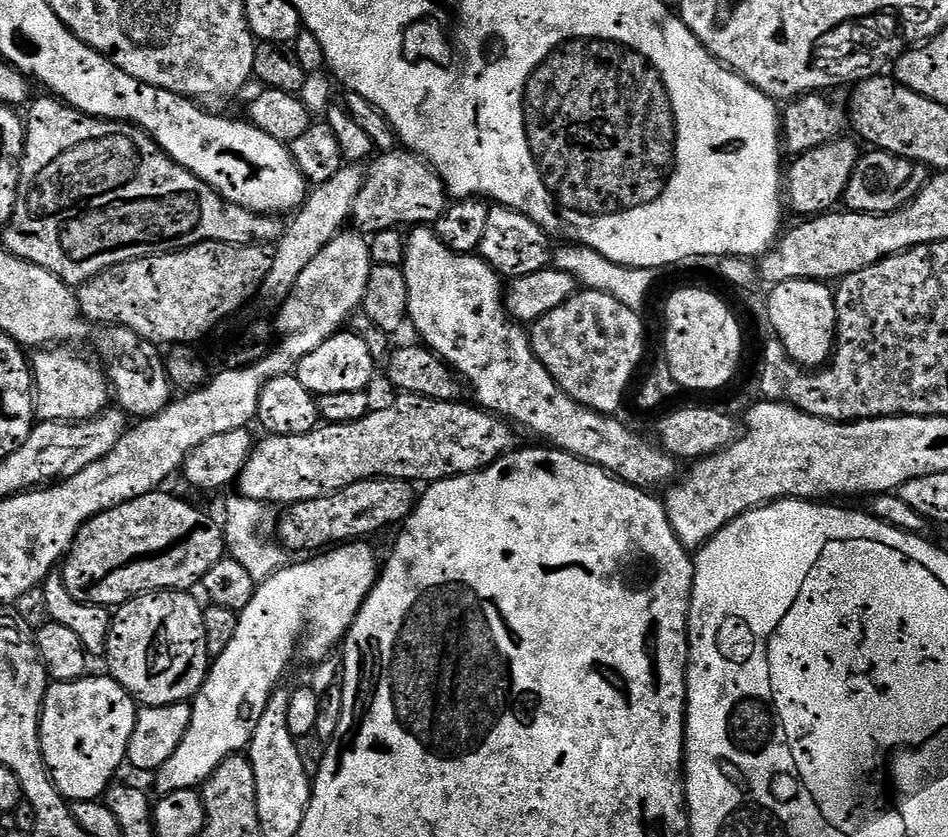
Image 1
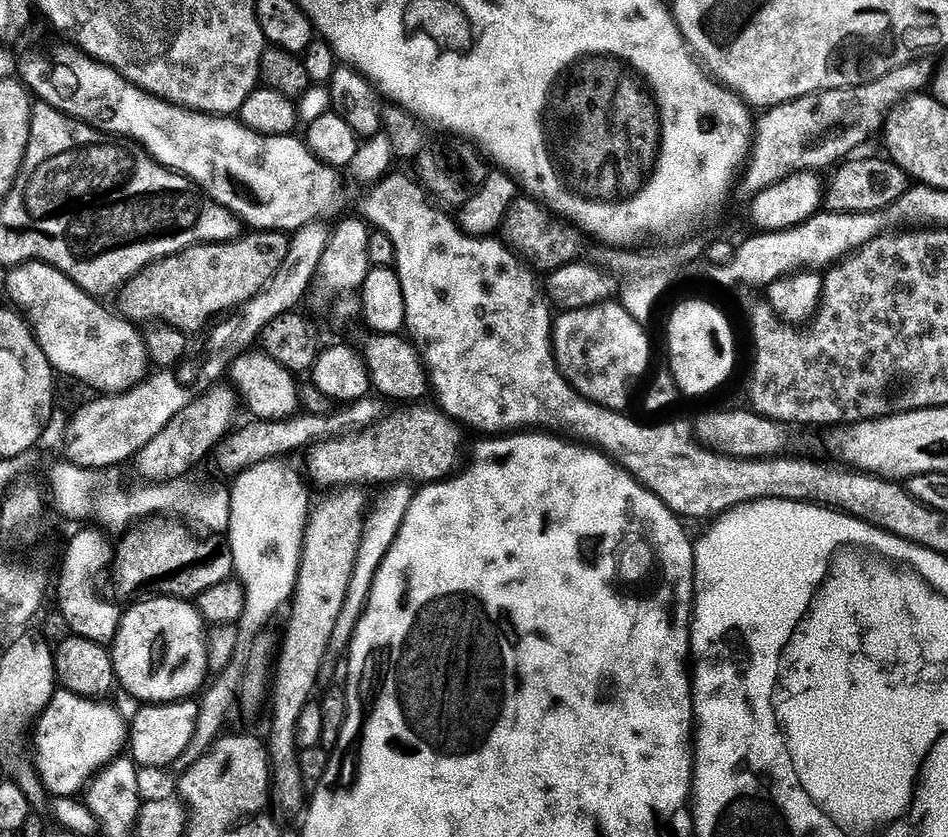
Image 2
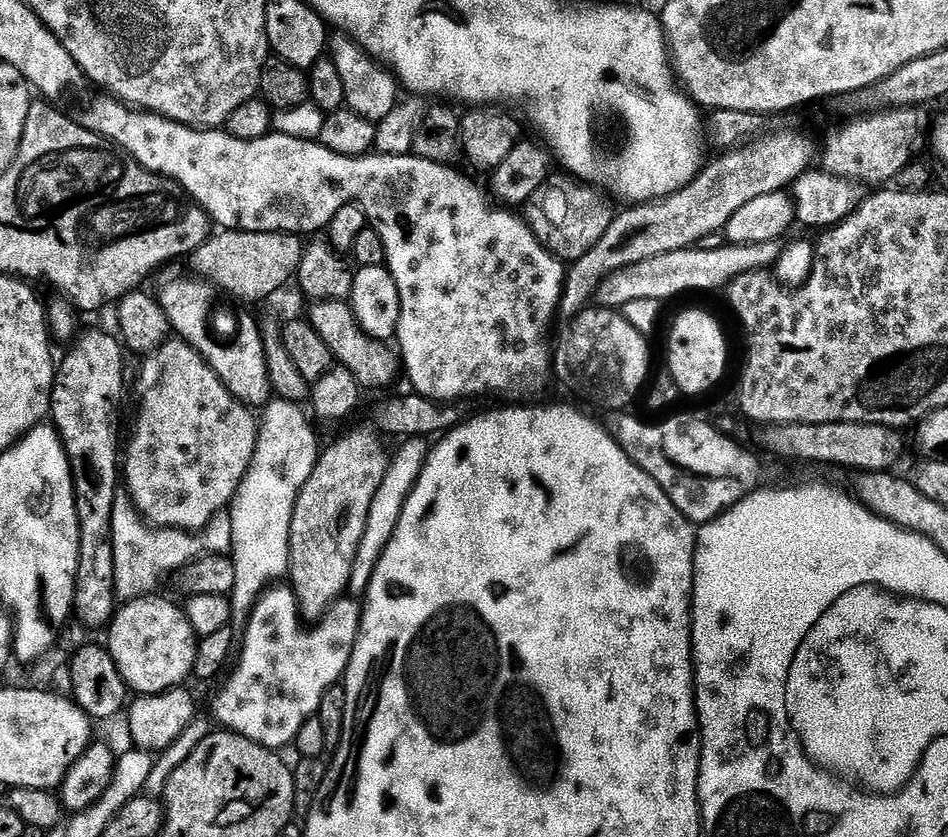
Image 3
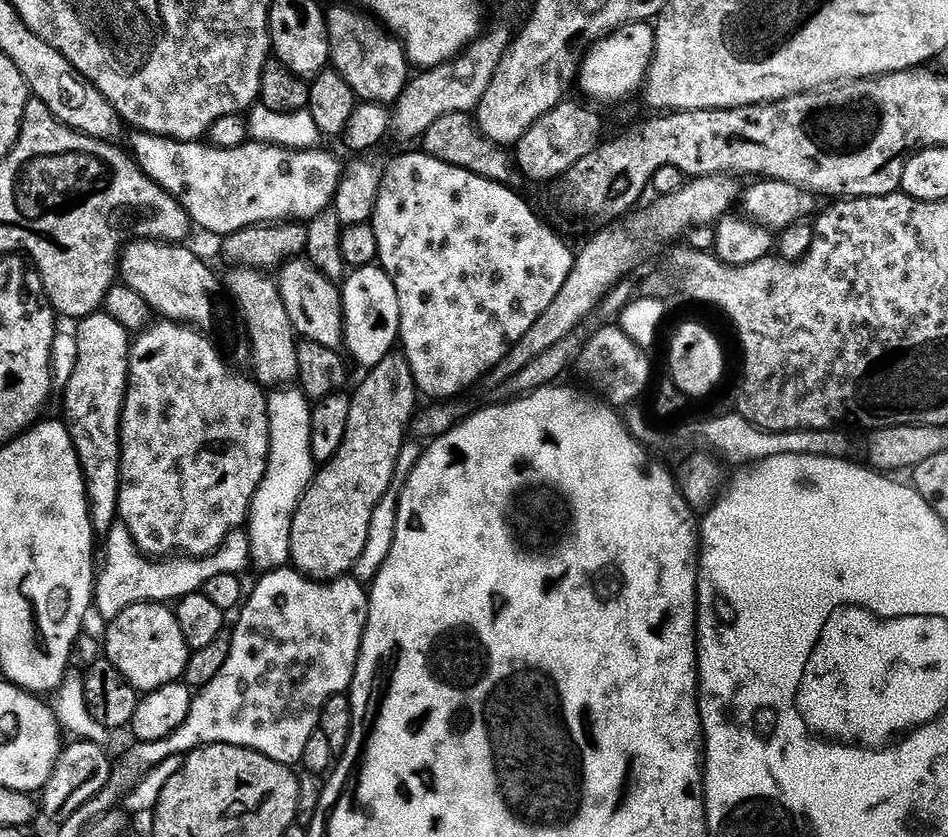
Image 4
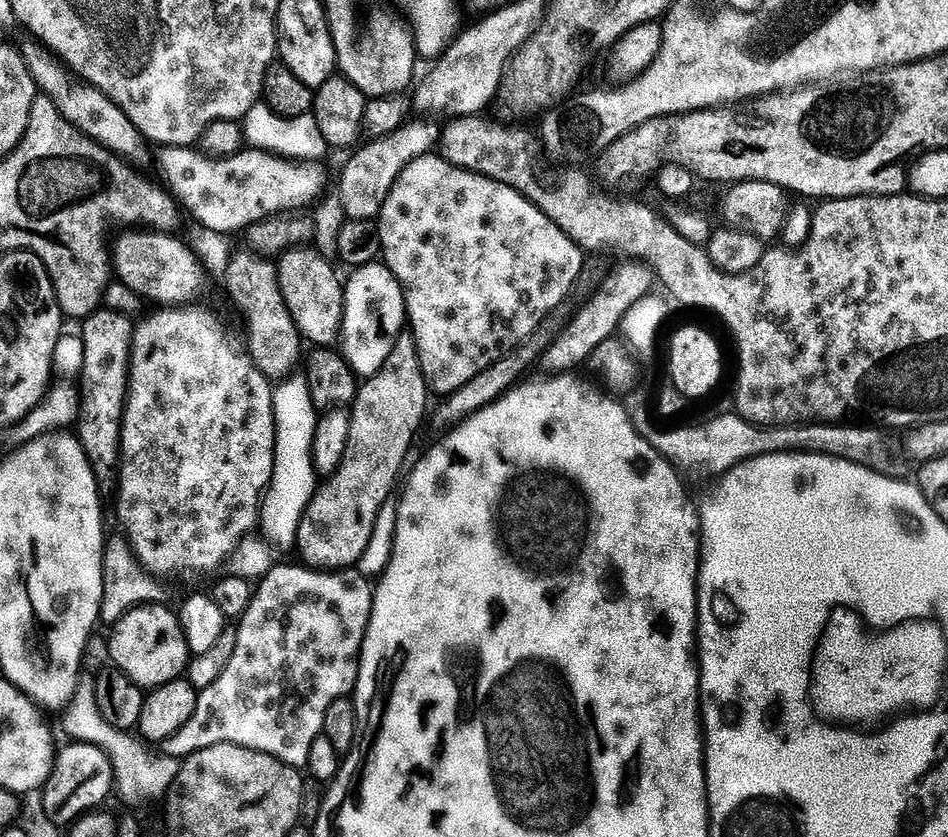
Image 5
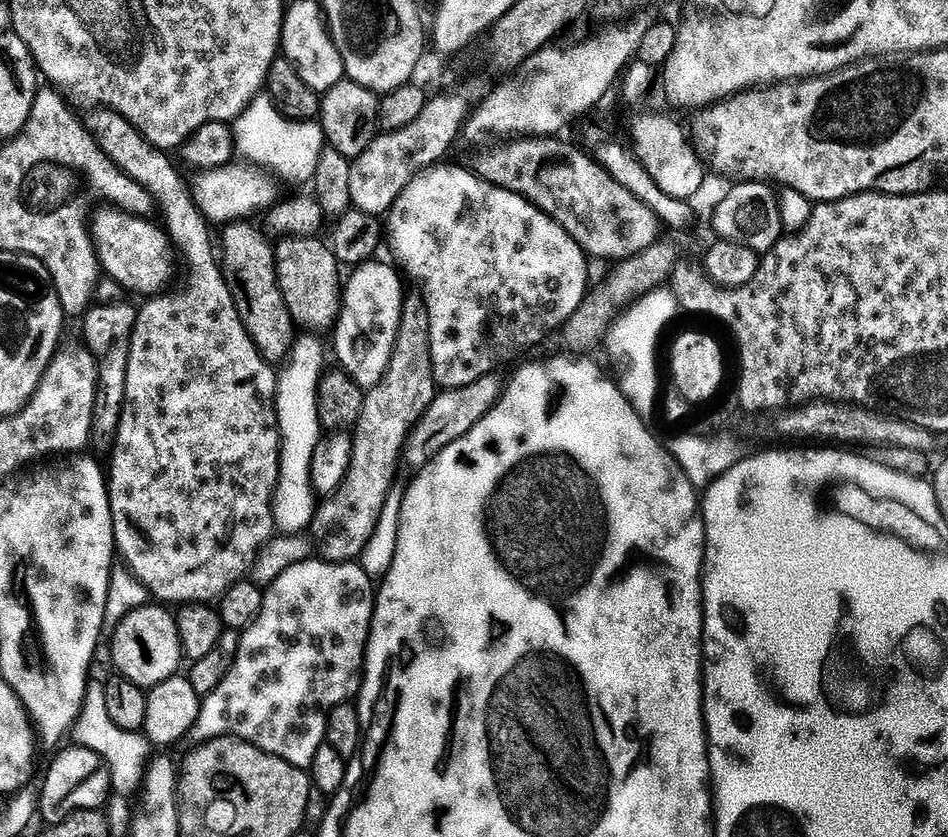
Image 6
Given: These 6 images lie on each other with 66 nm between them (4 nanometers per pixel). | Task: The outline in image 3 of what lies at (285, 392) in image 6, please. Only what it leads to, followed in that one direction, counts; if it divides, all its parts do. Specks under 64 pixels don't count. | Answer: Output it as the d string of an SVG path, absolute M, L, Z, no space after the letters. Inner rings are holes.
M279 398L273 399L263 409L265 412L264 416L262 412L256 457L252 460L248 475L240 484L240 491L230 505L233 522L230 559L237 570L237 581L230 593L231 627L236 630L247 628L252 608L266 589L287 577L290 572L288 563L294 506L322 451L321 445L316 445L313 421L304 417L302 409L304 408L299 403Z

